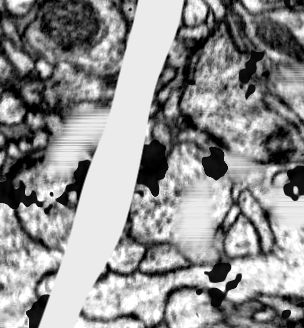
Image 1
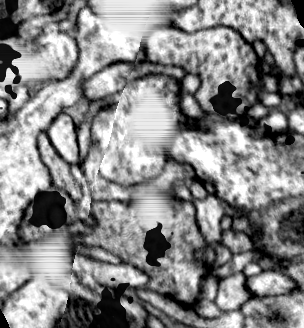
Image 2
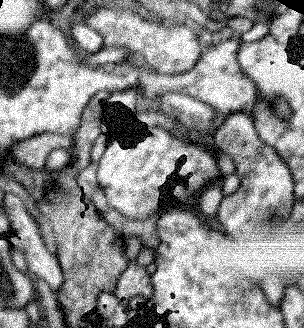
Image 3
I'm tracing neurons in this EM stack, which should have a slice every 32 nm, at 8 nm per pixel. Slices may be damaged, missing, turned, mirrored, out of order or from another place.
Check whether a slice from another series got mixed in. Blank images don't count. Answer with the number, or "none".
none

